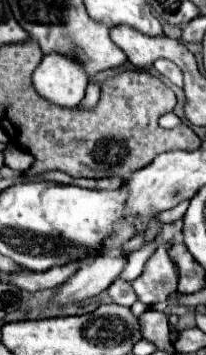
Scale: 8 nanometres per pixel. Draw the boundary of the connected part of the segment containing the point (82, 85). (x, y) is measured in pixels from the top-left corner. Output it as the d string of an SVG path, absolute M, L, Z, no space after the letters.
M49 53L33 73L37 93L61 107L77 107L85 97L89 75L83 65L61 53Z

